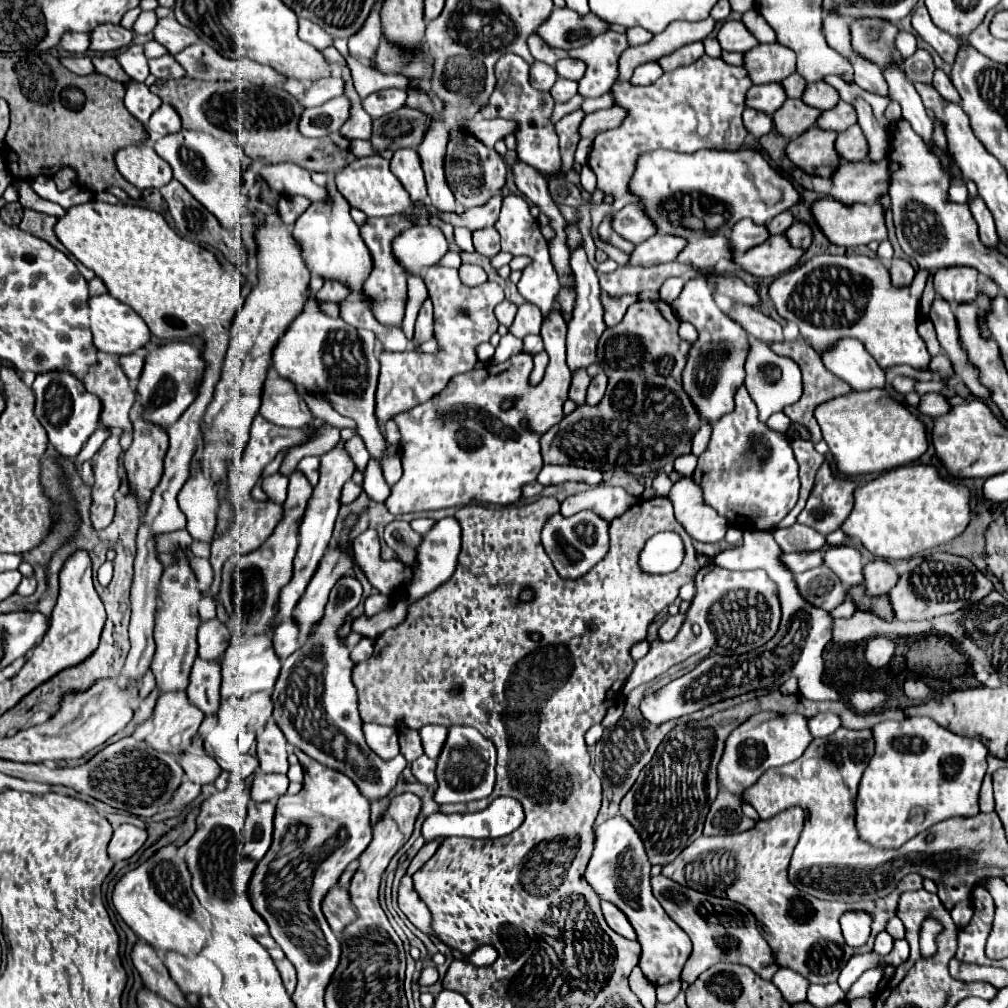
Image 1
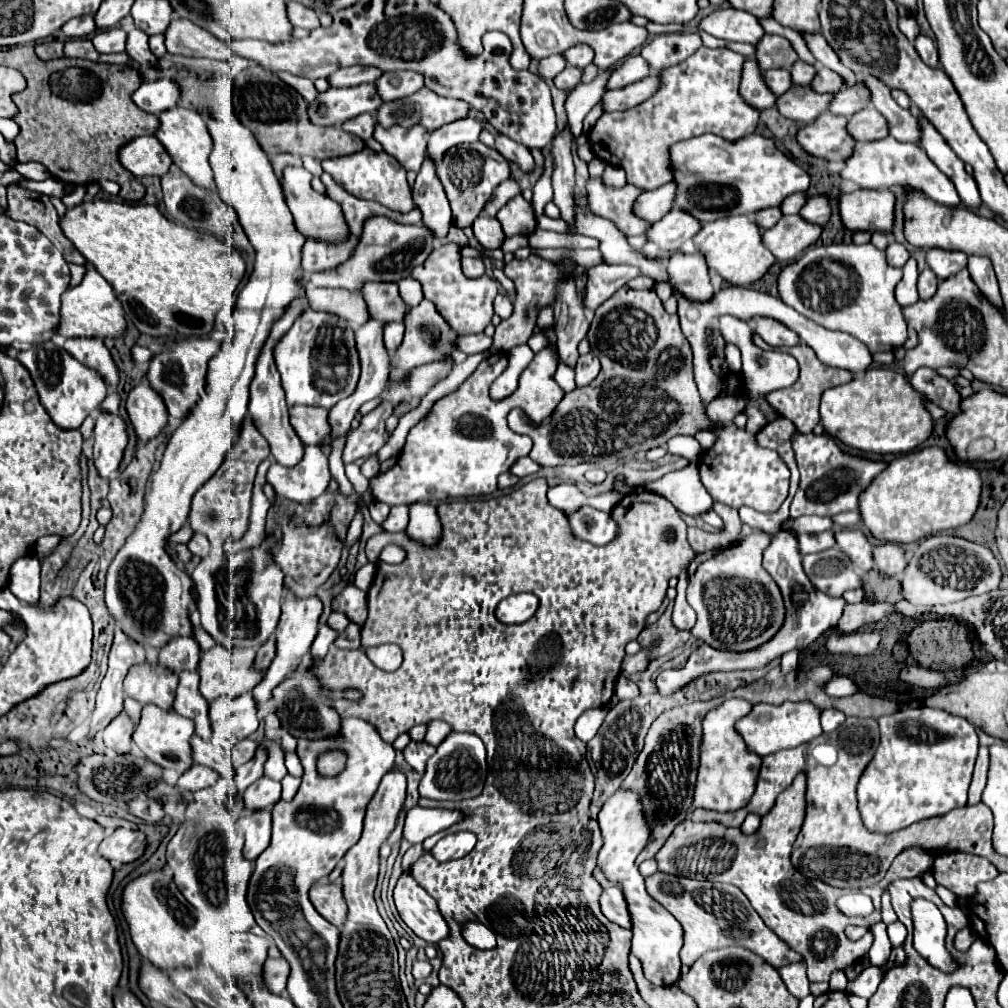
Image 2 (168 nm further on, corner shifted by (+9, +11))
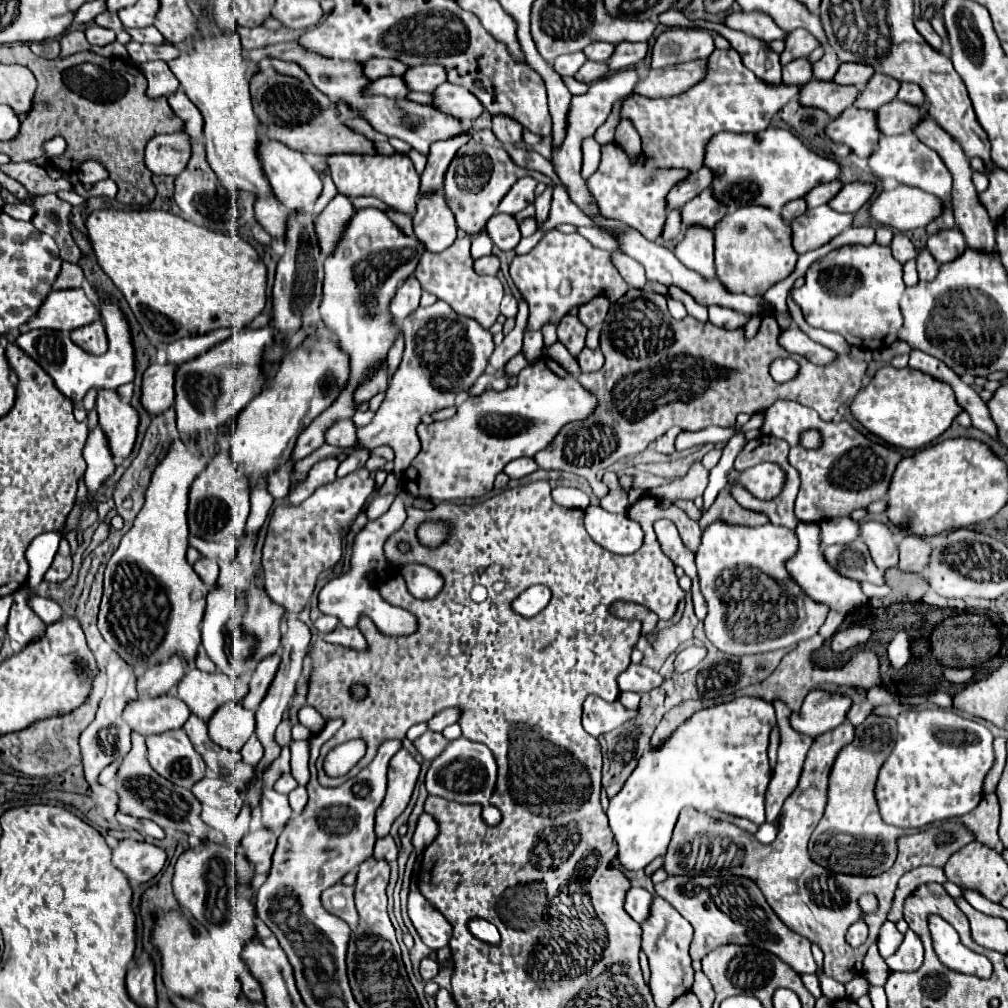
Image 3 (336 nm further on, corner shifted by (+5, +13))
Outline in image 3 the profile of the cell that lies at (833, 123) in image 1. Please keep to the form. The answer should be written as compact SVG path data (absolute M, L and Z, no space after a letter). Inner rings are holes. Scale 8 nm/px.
M874 74L866 88L860 92L858 100L854 102L856 108L866 108L866 110L878 110L878 106L888 104L896 98L900 90L900 82L894 78L886 78L886 74Z

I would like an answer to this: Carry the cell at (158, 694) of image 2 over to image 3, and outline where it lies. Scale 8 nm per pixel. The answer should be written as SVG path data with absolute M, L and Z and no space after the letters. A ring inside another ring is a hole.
M174 694L134 700L124 710L124 720L130 730L142 734L144 738L182 728L188 716L190 710Z

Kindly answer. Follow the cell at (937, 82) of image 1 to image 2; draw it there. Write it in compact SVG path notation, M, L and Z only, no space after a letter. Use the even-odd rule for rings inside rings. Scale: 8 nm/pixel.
M920 34L920 36L914 40L914 48L916 48L916 52L920 54L920 58L922 58L924 64L928 64L930 68L938 68L938 66L940 66L936 44L934 44L928 36L922 36L922 34Z

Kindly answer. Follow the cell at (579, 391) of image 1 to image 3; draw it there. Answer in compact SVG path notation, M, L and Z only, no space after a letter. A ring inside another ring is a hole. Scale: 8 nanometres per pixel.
M564 316L558 324L558 340L568 348L572 356L578 356L580 350L584 348L584 338L586 338L586 326L576 316Z

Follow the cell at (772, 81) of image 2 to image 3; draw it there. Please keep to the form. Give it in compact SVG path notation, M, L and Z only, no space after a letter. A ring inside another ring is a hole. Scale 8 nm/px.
M796 58L794 62L782 68L782 82L784 84L798 84L804 86L812 80L812 64L808 58Z

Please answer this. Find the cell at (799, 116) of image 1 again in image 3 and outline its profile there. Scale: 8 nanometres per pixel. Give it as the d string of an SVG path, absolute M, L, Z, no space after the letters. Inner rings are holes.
M810 80L800 90L800 104L826 110L832 118L838 118L842 110L854 104L860 90L856 86L840 86L836 82Z

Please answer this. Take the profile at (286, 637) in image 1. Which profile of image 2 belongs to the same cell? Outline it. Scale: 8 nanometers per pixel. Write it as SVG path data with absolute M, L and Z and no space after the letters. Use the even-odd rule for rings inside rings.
M266 640L266 644L262 644L262 648L258 648L258 654L256 654L256 666L266 670L270 666L270 662L274 660L276 656L276 640Z

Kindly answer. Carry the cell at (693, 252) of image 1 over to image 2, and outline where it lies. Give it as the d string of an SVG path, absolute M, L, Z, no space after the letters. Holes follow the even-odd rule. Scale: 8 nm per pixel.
M728 216L710 224L702 224L702 230L694 236L696 252L702 252L708 268L716 270L724 280L744 286L758 280L776 262L774 256L760 240L760 228L750 216Z

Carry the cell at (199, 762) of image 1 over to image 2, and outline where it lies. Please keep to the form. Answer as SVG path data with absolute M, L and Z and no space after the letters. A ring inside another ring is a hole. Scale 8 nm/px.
M192 764L180 778L178 778L178 786L190 792L196 792L200 788L212 786L216 780L220 778L220 774L208 766L202 764Z

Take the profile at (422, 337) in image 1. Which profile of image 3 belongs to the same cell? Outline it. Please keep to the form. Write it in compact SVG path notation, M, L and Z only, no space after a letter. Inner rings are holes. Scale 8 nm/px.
M438 300L428 308L418 308L402 322L406 350L402 364L390 380L386 398L378 408L374 420L358 430L360 444L368 450L376 446L392 446L396 452L394 474L402 476L410 462L416 458L420 444L416 428L424 414L434 414L442 408L454 406L462 394L474 386L480 374L488 366L488 358L494 352L492 332L482 328L474 318L456 314L446 302Z

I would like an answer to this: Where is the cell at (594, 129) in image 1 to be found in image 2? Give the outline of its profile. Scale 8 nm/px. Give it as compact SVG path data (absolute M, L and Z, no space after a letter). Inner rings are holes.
M650 74L648 78L634 82L626 88L620 90L606 90L602 96L602 108L604 112L614 112L614 110L626 110L632 106L638 106L646 98L650 98L658 88L658 76Z

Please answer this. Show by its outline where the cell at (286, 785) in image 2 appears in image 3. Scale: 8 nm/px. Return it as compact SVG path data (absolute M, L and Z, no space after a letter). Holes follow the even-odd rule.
M298 786L294 792L290 792L290 806L294 810L294 814L300 814L304 808L306 808L306 802L308 802L308 794L306 794L306 788L304 786Z

